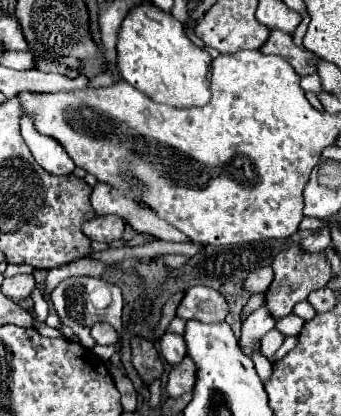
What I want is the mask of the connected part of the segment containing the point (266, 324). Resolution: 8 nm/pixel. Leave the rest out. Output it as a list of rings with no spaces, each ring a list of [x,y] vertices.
[[[260,306],[256,312],[252,312],[246,322],[242,324],[242,336],[240,336],[240,344],[242,348],[246,348],[248,352],[254,350],[256,344],[262,342],[262,336],[268,334],[274,328],[274,318],[266,312],[264,306]]]

